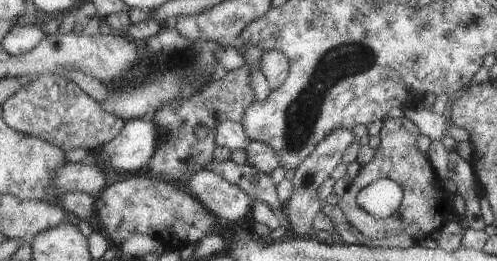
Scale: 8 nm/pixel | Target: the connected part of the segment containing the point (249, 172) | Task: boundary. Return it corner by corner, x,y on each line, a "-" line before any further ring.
230,158
222,162
213,159
207,165
207,170
211,170
227,181
242,187
253,201
269,204
279,213
285,212
286,203
277,197
277,186
275,187
271,175
250,163
239,164

